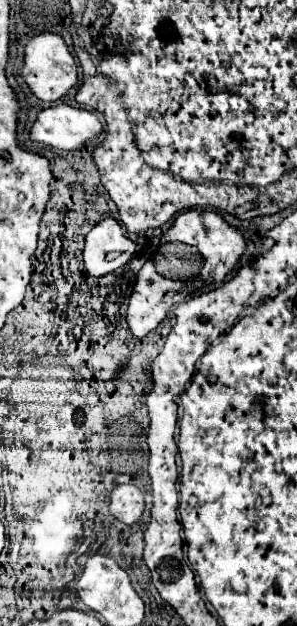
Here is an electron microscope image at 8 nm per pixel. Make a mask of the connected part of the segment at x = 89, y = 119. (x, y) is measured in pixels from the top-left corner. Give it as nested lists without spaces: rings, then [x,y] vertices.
[[[62,103],[38,113],[30,129],[30,139],[54,149],[72,151],[80,149],[80,145],[88,139],[100,135],[100,131],[102,125],[92,111]]]

